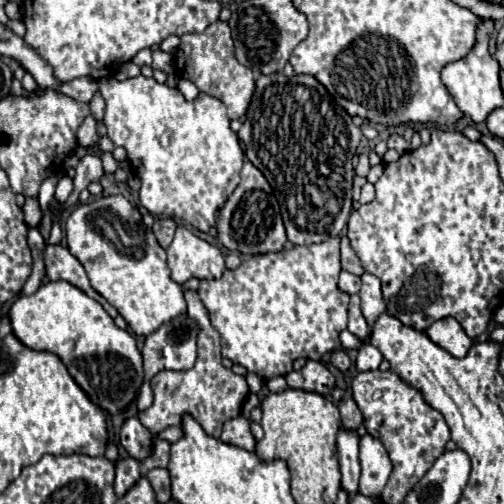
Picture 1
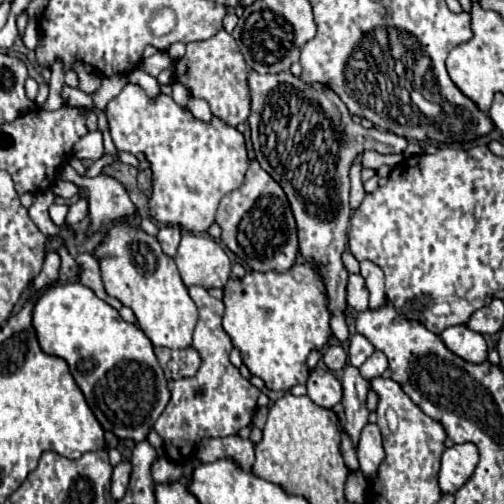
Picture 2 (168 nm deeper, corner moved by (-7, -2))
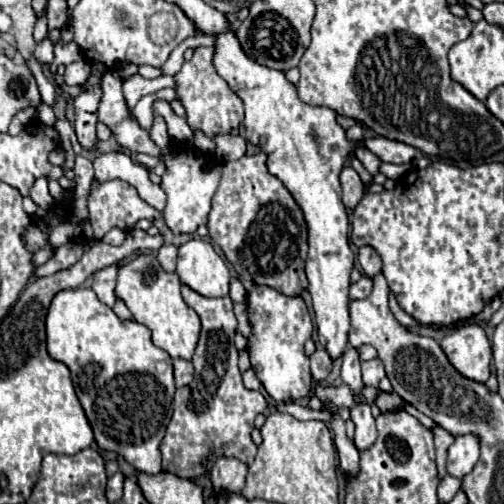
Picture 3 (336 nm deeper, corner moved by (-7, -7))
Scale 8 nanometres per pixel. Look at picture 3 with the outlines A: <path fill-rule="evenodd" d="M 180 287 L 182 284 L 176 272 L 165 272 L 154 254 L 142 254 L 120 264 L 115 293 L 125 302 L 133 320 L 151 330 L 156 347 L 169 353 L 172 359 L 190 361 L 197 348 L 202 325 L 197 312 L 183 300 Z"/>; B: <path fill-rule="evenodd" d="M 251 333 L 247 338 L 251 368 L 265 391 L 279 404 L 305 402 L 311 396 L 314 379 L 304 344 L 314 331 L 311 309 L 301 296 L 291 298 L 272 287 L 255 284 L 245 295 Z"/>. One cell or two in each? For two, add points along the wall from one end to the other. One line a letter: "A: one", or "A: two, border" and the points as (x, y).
A: one
B: one

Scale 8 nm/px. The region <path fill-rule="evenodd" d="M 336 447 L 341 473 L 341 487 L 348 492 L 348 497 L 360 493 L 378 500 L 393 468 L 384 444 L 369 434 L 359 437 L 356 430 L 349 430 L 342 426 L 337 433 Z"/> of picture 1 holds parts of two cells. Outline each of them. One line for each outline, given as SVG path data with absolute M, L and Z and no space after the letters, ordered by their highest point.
M343 426L337 433L336 447L341 473L341 487L348 492L348 497L358 493L360 478L359 434Z
M369 434L361 436L359 462L361 470L358 493L378 500L393 468L384 444Z

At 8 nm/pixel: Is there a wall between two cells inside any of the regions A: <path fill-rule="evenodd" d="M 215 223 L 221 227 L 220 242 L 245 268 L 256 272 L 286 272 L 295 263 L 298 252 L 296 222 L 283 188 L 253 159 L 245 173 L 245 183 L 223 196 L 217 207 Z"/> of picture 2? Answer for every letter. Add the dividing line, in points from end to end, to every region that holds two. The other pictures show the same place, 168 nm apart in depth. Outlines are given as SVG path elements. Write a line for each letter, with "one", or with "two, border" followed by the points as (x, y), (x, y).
A: one

